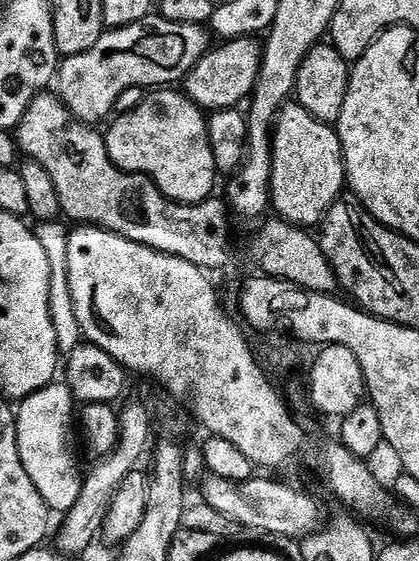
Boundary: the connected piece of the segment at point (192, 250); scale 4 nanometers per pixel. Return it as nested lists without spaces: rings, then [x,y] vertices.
[[[41,95],[32,101],[32,106],[28,108],[26,115],[20,120],[18,126],[18,149],[27,160],[36,161],[42,167],[46,167],[46,171],[50,175],[50,179],[54,179],[54,187],[58,191],[58,199],[60,200],[60,207],[63,216],[69,217],[70,220],[76,221],[72,223],[83,223],[88,227],[95,227],[97,229],[105,229],[111,233],[122,235],[126,239],[130,239],[134,243],[142,243],[146,247],[150,247],[159,253],[166,255],[174,255],[178,259],[186,259],[186,263],[194,263],[199,269],[205,271],[213,271],[212,269],[220,269],[228,261],[228,217],[230,218],[230,209],[223,200],[216,201],[217,199],[209,199],[207,201],[200,201],[197,205],[183,205],[180,201],[171,201],[157,185],[153,183],[149,177],[141,173],[128,173],[125,169],[119,169],[117,165],[110,159],[108,154],[108,142],[103,132],[95,133],[91,124],[77,121],[72,116],[70,110],[64,106],[64,102],[60,100],[59,96]]]

